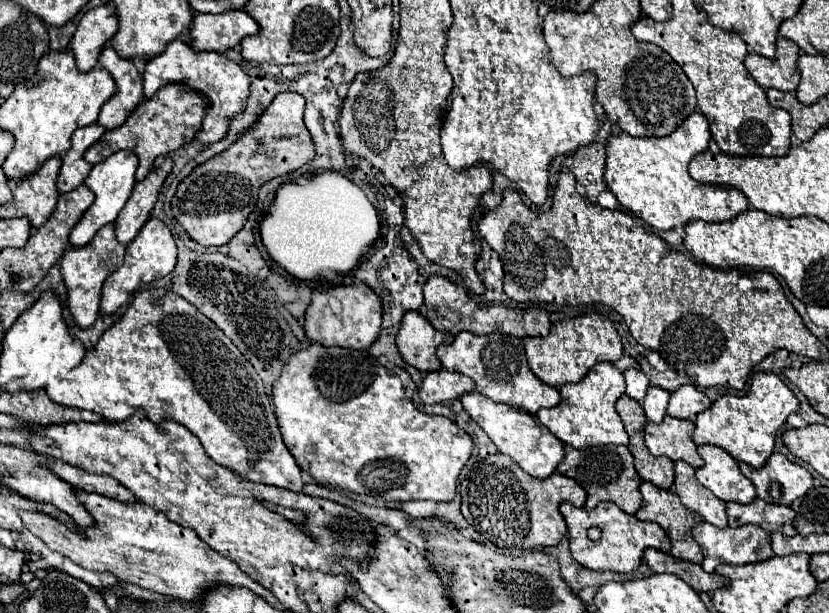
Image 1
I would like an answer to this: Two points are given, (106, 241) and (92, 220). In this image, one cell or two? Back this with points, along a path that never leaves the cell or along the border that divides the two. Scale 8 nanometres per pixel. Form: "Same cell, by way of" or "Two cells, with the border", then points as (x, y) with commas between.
Two cells, with the border (71, 247), (83, 248), (94, 239), (94, 236), (103, 227), (106, 227), (106, 224), (114, 223)

